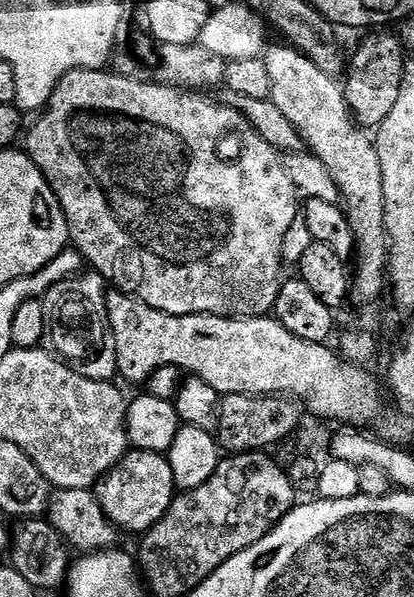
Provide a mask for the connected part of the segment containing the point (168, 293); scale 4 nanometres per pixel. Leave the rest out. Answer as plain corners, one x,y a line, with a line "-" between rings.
75,69
60,80
54,95
35,118
36,126
27,130
26,152
50,183
68,220
68,235
76,252
89,266
93,265
106,280
113,281
116,284
113,286
119,292
136,297
158,311
179,317
191,313
203,313
214,317
262,317
271,314
276,307
278,291
282,284
280,265
282,266
284,261
283,239
298,216
298,190
290,179
281,154
274,147
270,147
270,143
253,140
253,145
246,146
244,154
233,165
220,158
216,144
231,129
245,128
246,122
238,111
220,104
219,100
212,98
211,101
208,97
210,96
201,95
196,91
155,84
148,79
122,77
115,71

